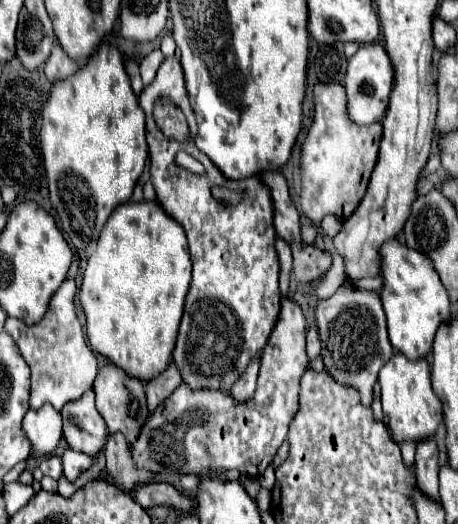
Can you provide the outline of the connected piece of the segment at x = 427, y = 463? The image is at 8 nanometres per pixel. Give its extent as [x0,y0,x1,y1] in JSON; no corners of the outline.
[415,438,439,502]

